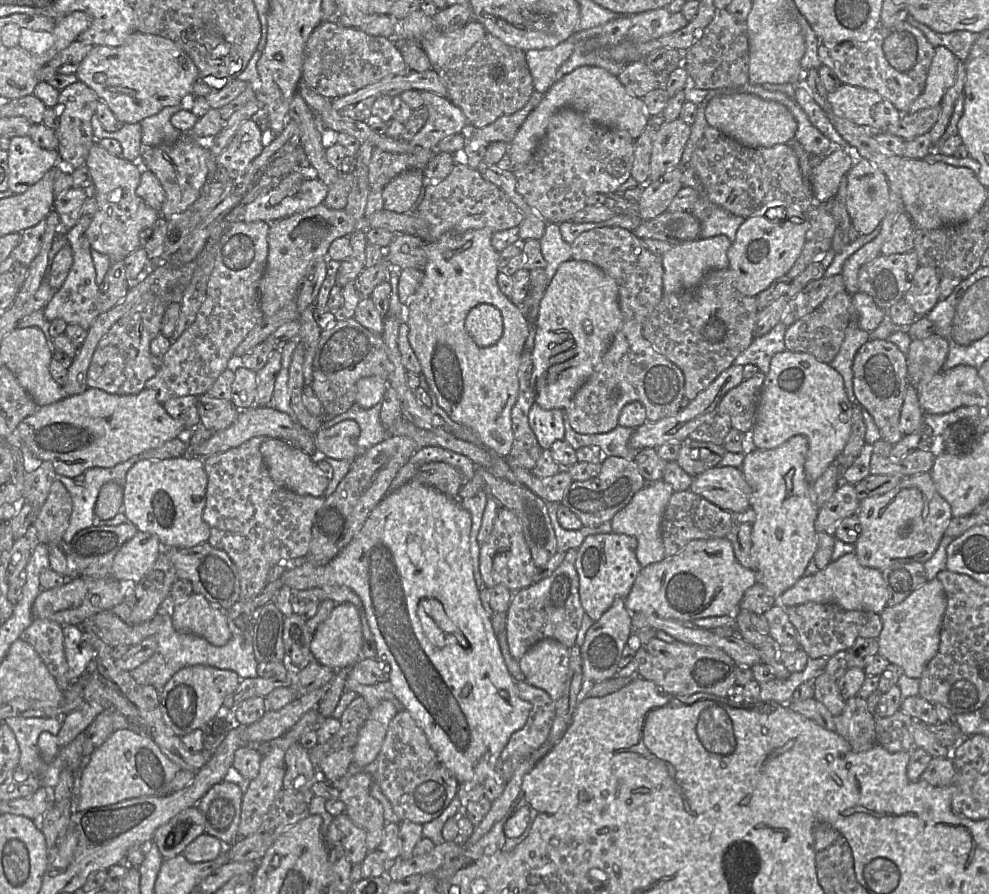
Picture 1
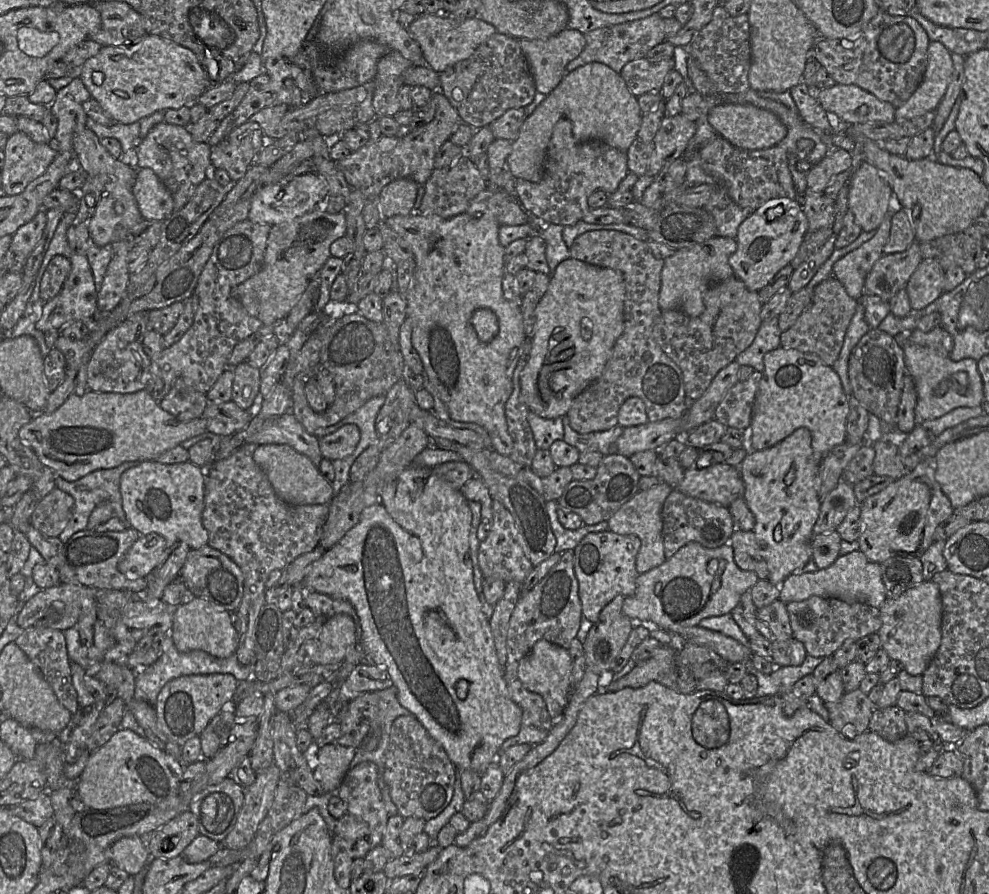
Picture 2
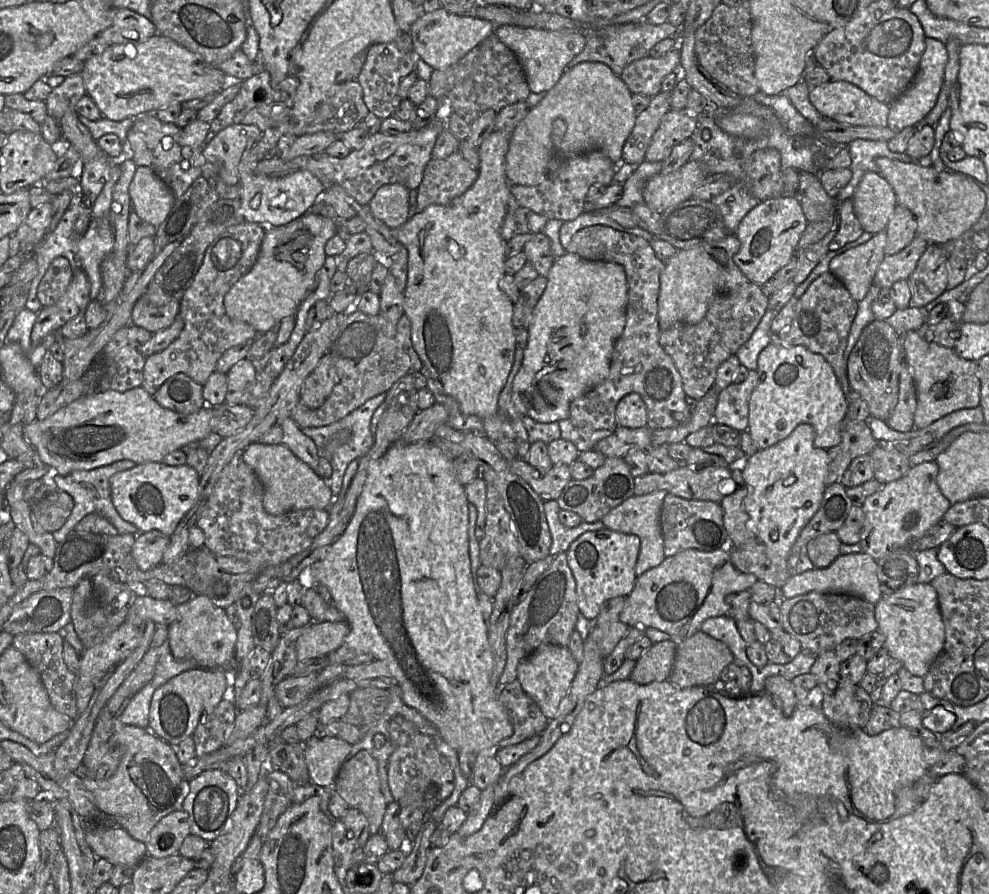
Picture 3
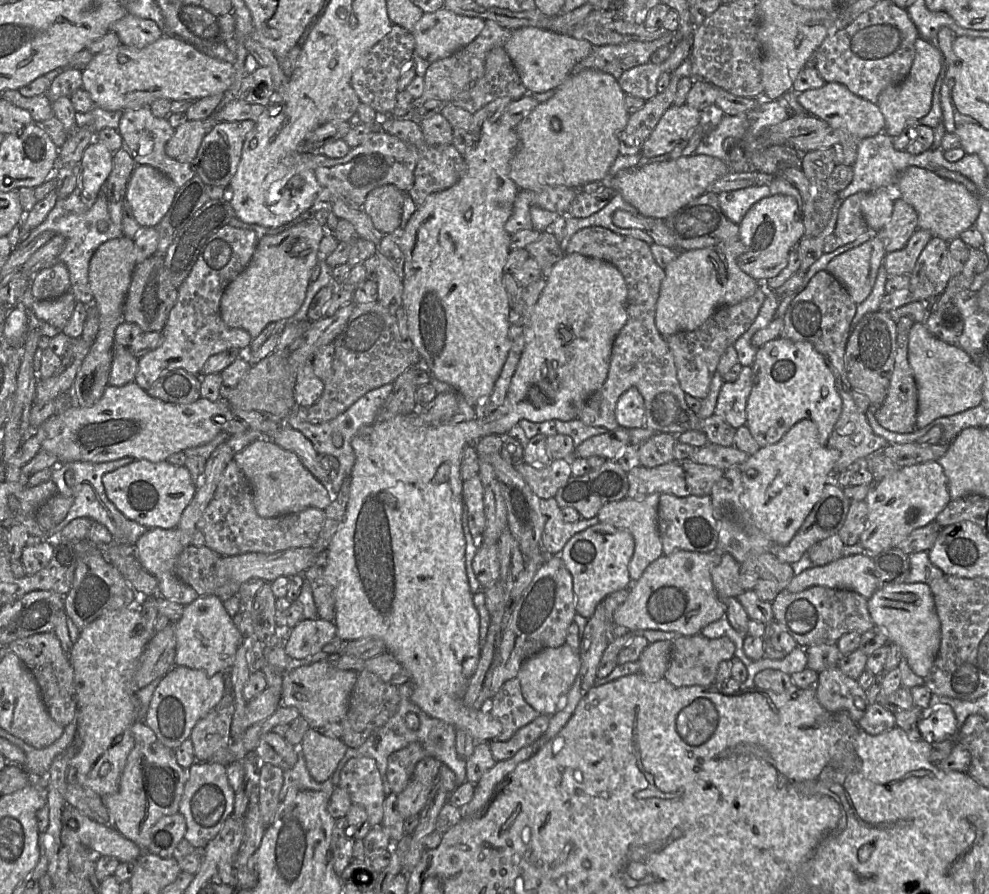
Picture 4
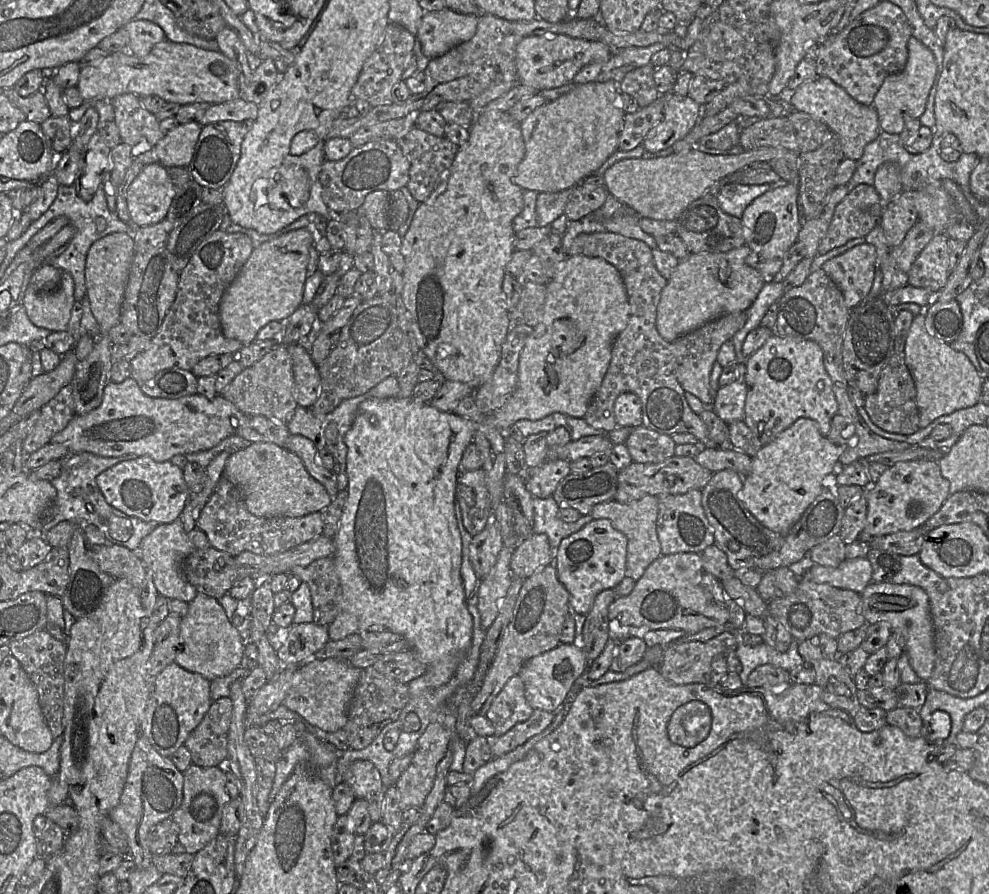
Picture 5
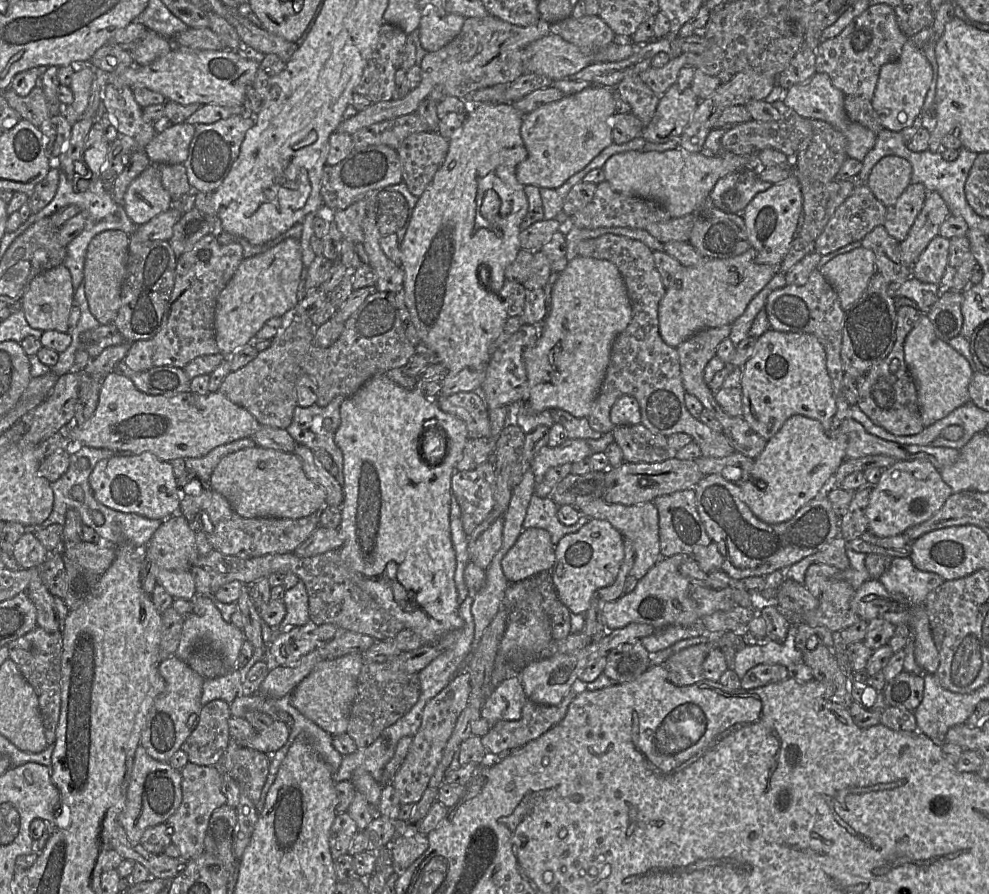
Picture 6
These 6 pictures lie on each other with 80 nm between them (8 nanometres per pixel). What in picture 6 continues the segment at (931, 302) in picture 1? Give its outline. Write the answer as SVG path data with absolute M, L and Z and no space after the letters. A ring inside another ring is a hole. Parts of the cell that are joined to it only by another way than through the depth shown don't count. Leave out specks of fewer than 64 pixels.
M937 235L912 266L912 276L923 283L940 286L946 281L950 240Z

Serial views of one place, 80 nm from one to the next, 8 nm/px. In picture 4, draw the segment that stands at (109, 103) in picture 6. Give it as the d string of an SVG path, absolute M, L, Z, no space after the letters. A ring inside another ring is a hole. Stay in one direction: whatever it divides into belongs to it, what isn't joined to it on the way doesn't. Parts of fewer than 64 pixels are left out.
M149 107L122 111L117 130L123 139L124 145L129 148L128 153L137 165L149 165L156 168L170 178L178 188L196 175L192 164L179 162L166 154L166 143L173 136L175 129L167 119L154 116Z

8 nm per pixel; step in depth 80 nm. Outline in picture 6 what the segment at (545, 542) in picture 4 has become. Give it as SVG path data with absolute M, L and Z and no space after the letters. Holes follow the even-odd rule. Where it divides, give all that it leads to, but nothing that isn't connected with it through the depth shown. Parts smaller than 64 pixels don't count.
M533 494L523 522L524 529L545 529L550 533L552 543L556 546L565 535L577 532L590 519L595 519L581 515L574 525L564 525L558 519L558 509L559 506L551 497L541 498Z

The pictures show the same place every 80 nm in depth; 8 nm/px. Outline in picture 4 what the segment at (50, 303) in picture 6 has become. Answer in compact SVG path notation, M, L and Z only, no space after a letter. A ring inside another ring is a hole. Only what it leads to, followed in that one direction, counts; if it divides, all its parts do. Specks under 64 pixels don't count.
M69 290L54 299L34 301L31 312L38 320L62 331L72 316L76 302Z

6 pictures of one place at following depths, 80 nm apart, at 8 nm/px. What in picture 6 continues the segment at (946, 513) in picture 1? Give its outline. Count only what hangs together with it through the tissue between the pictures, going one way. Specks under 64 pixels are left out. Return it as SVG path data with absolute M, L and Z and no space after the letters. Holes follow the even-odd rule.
M903 460L885 469L879 482L872 491L869 504L866 508L868 519L868 530L879 537L890 537L903 534L908 528L921 524L930 519L944 505L946 500L953 494L952 489L947 485L940 471L927 460Z

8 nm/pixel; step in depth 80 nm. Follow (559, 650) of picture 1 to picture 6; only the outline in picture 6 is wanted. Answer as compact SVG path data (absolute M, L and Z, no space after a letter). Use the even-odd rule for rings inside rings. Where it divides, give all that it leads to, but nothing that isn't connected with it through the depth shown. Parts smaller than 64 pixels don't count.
M631 623L623 628L608 631L602 639L594 640L585 648L572 654L557 654L546 659L532 662L519 673L525 694L527 698L534 703L558 707L567 693L574 688L574 684L581 683L578 677L585 667L598 658L607 656L607 654L616 647L628 641L640 641L656 631L657 629L649 624Z

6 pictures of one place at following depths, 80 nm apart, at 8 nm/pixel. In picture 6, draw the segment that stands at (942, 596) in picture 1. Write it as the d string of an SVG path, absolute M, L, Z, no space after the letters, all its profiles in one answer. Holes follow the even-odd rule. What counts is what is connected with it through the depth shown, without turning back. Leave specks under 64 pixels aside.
M869 579L855 591L851 600L851 608L861 619L867 622L873 619L884 619L895 626L909 626L915 640L914 655L916 663L926 673L935 674L937 672L939 654L933 640L925 603L924 605L913 606L903 595L888 592L879 580Z

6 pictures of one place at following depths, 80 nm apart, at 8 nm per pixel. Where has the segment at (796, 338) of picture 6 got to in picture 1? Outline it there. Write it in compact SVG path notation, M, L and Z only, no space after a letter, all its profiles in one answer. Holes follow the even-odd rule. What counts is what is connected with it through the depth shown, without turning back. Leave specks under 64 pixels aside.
M785 350L784 352L777 353L771 360L770 370L765 377L763 386L761 388L758 409L756 413L756 421L752 428L753 432L753 443L756 449L769 450L775 449L790 438L796 435L803 435L808 440L808 453L805 461L805 474L808 483L813 486L814 483L821 477L826 469L842 454L852 430L852 416L853 416L853 405L847 397L847 393L844 387L844 381L842 376L831 367L831 365L818 361L813 355L808 353L796 353Z

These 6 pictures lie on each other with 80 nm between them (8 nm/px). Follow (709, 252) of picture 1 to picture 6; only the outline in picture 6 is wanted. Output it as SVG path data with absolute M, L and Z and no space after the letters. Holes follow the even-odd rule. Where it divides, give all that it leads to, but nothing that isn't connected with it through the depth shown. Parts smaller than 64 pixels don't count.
M751 247L732 258L708 258L696 266L683 266L659 303L659 332L663 341L677 348L699 331L732 325L744 313L750 301L778 273L778 267L757 264L756 255L756 250Z

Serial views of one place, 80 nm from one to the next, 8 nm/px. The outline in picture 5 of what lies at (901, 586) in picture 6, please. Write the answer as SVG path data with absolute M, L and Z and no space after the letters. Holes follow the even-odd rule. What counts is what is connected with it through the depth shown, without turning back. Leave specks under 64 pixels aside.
M918 555L901 556L901 568L891 583L918 586L926 590L942 578L937 572L926 567Z

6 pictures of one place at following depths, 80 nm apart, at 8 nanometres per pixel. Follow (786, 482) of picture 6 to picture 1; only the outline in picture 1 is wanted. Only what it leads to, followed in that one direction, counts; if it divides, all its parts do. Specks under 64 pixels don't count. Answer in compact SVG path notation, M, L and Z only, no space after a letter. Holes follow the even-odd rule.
M796 435L775 449L753 450L745 456L741 468L751 488L750 506L755 511L752 543L757 559L758 583L762 583L777 602L786 590L804 576L805 570L817 550L815 521L820 508L814 503L814 487L806 479L805 461L807 453L807 438L803 435ZM791 469L794 470L794 477L792 479L792 494L788 495L785 475Z

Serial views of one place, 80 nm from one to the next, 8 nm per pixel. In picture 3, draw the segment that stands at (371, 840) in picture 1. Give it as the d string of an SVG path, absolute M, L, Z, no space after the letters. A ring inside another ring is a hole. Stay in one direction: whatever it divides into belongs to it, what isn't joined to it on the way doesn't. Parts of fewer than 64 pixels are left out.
M362 750L346 761L334 784L349 807L360 810L369 822L370 835L381 832L387 803L381 792L378 763Z

